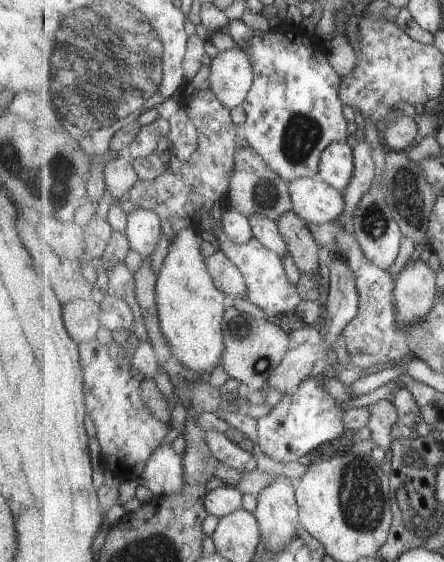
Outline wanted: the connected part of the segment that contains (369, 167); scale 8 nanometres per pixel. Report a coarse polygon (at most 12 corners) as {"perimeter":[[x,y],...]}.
{"perimeter":[[373,144],[353,147],[355,175],[344,191],[347,209],[334,219],[351,219],[377,177]]}

